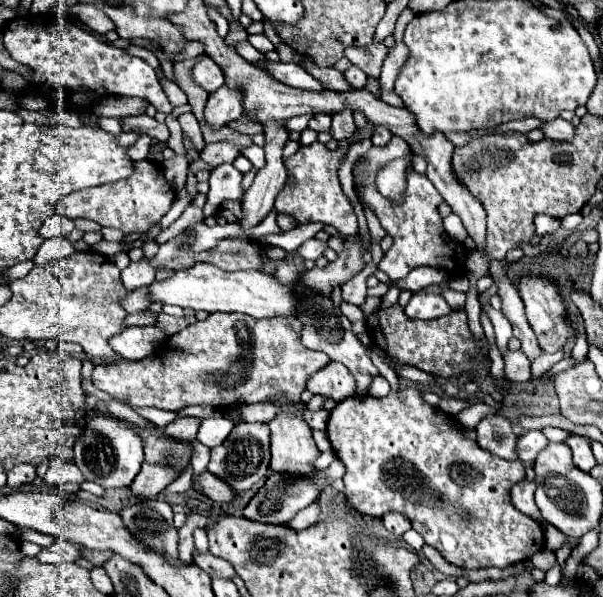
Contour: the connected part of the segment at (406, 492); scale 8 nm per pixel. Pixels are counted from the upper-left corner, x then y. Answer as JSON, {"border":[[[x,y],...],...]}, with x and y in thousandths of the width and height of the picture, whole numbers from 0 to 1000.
{"border":[[[677,648],[667,652],[663,662],[647,658],[633,668],[614,662],[577,665],[547,688],[541,722],[551,752],[574,779],[570,829],[584,849],[614,866],[633,866],[650,856],[673,863],[703,906],[746,946],[766,953],[836,953],[876,940],[886,926],[902,920],[902,893],[896,879],[846,843],[846,816],[872,796],[869,776],[846,776],[799,755],[786,739],[763,729],[753,698],[703,675],[693,652]]]}

